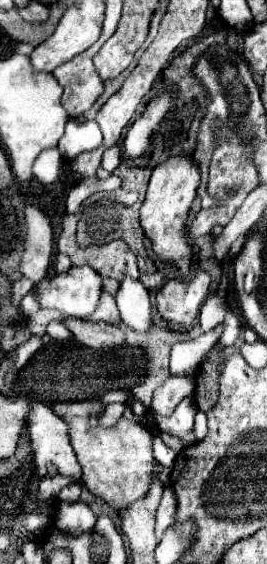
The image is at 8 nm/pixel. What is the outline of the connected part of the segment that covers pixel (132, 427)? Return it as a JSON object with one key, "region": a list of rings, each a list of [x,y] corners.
{"region":[[[95,400],[55,404],[53,412],[59,414],[69,426],[71,444],[73,444],[73,450],[77,454],[77,462],[81,464],[81,470],[83,470],[81,480],[85,482],[85,486],[93,494],[97,494],[99,498],[109,502],[113,506],[113,510],[123,512],[135,500],[145,498],[155,478],[163,486],[171,484],[169,482],[171,468],[165,468],[155,460],[155,456],[153,456],[153,434],[145,426],[131,422],[131,420],[125,420],[125,418],[121,418],[111,428],[103,428],[99,424],[91,426],[89,414],[91,412],[97,414]]]}

